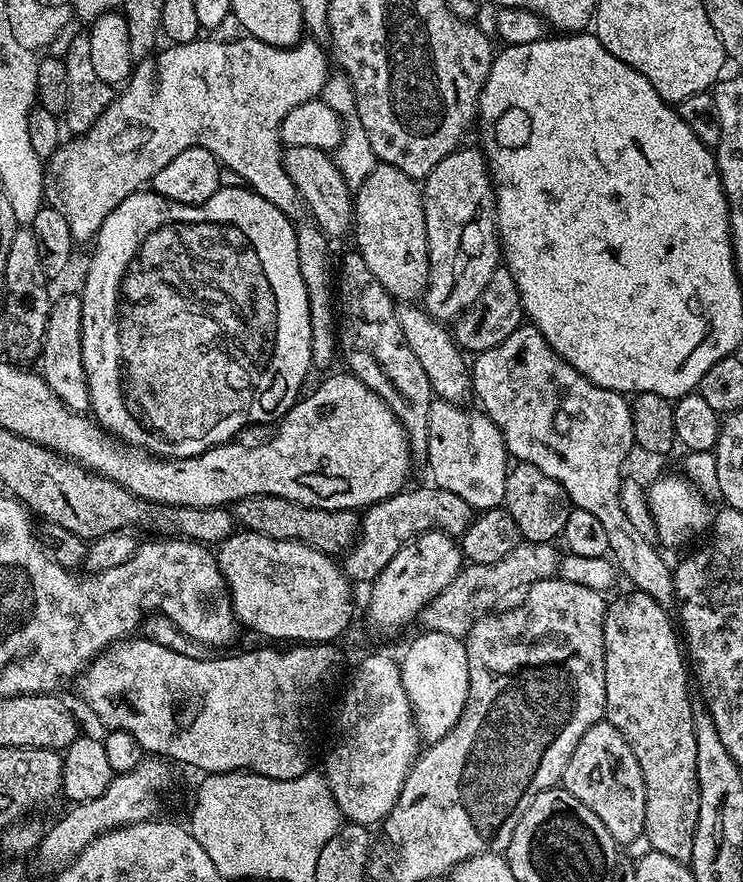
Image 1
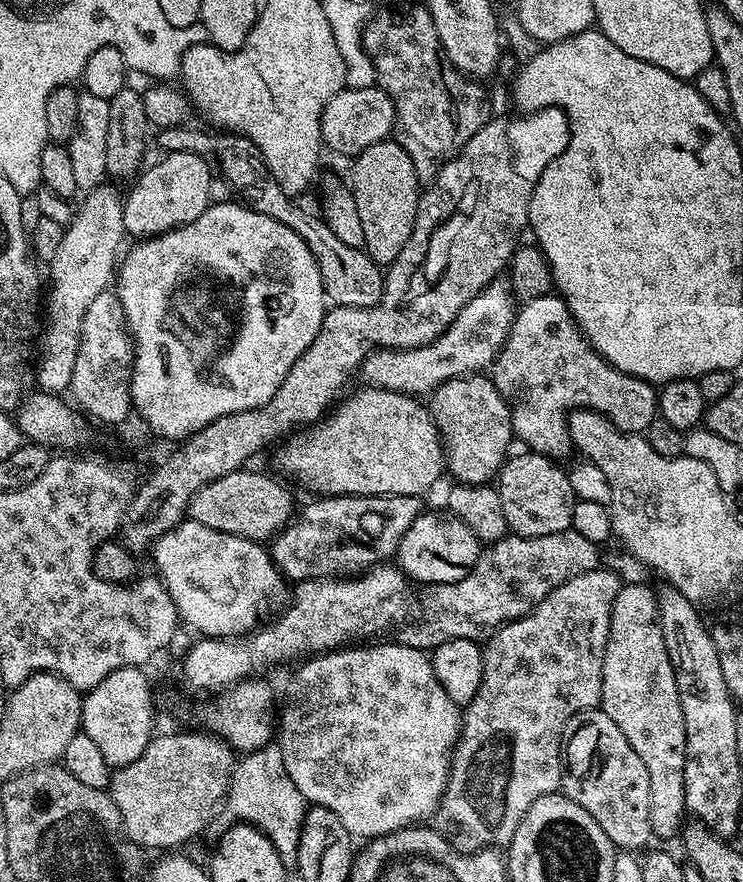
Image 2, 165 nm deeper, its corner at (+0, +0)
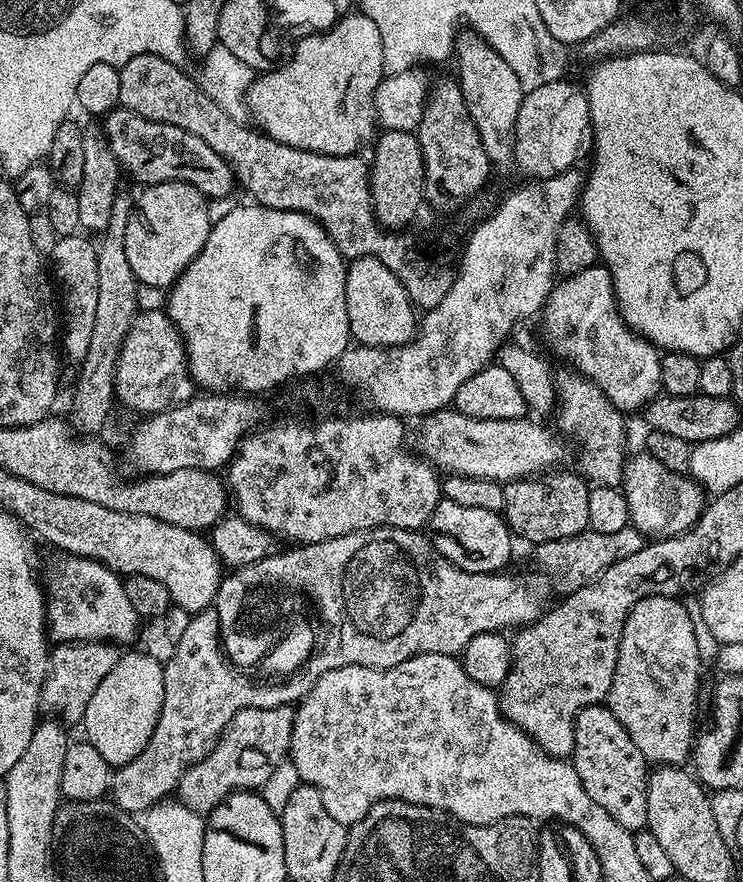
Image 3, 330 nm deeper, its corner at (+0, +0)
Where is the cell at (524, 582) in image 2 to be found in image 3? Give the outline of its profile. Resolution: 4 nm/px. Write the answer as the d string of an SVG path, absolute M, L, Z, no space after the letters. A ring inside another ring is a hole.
M634 527L618 530L618 534L598 534L594 531L579 532L570 538L558 538L554 542L535 545L536 560L541 569L550 577L557 593L577 592L582 586L594 582L614 562L638 554L646 543L646 537Z

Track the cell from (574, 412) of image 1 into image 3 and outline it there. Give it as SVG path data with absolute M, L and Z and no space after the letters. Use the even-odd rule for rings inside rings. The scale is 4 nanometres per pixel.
M593 266L563 277L549 294L542 309L543 316L544 340L549 350L569 360L571 367L585 380L594 382L619 412L639 413L645 404L661 395L661 353L649 340L637 336L620 317L607 268Z

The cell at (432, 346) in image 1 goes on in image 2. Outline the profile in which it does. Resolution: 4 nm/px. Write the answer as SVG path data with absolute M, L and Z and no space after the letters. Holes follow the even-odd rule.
M162 128L155 133L160 143L160 152L189 152L220 163L220 172L228 179L228 184L237 192L239 199L247 207L258 214L266 214L266 218L274 218L274 222L282 222L282 226L290 226L306 246L310 246L310 254L314 254L314 262L322 274L324 295L333 305L341 304L351 308L367 308L379 302L384 289L384 272L381 265L375 264L363 248L346 246L345 242L330 230L323 215L307 212L296 205L293 197L287 196L278 186L274 174L266 166L266 162L256 151L254 142L243 134L217 134L215 131L203 132L200 128Z

